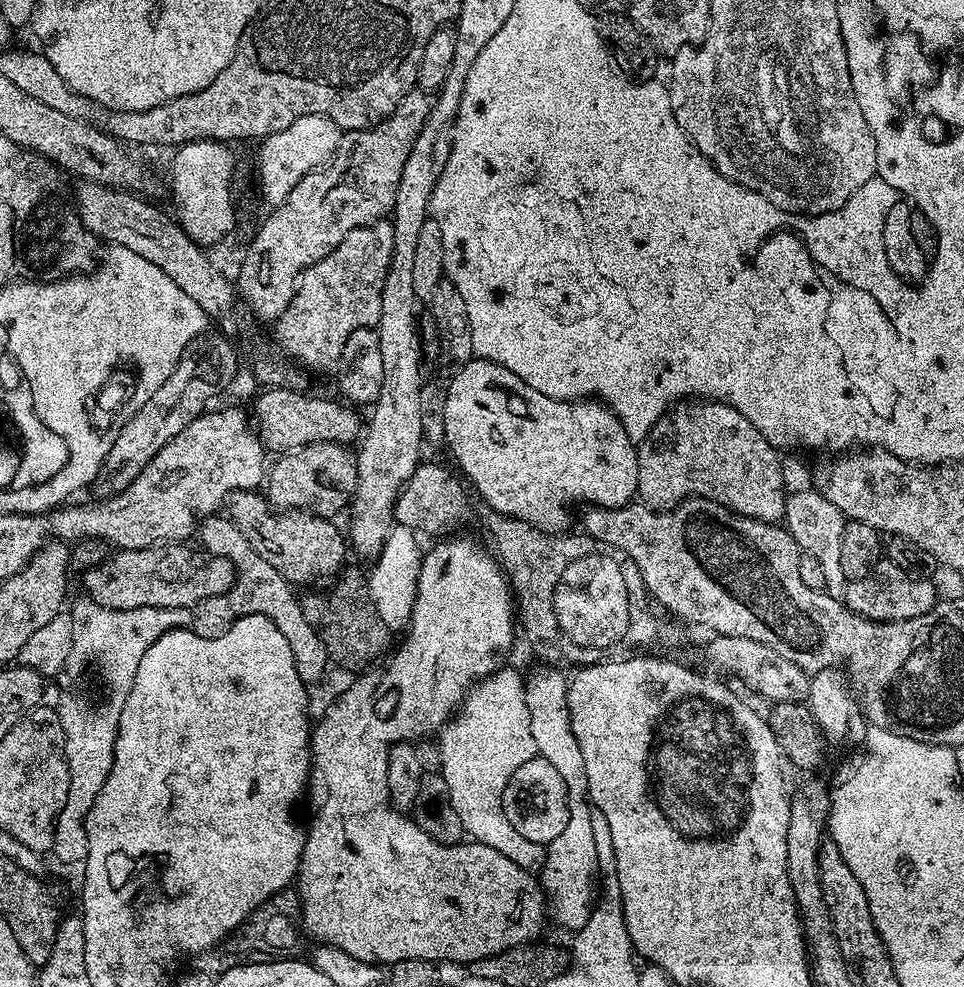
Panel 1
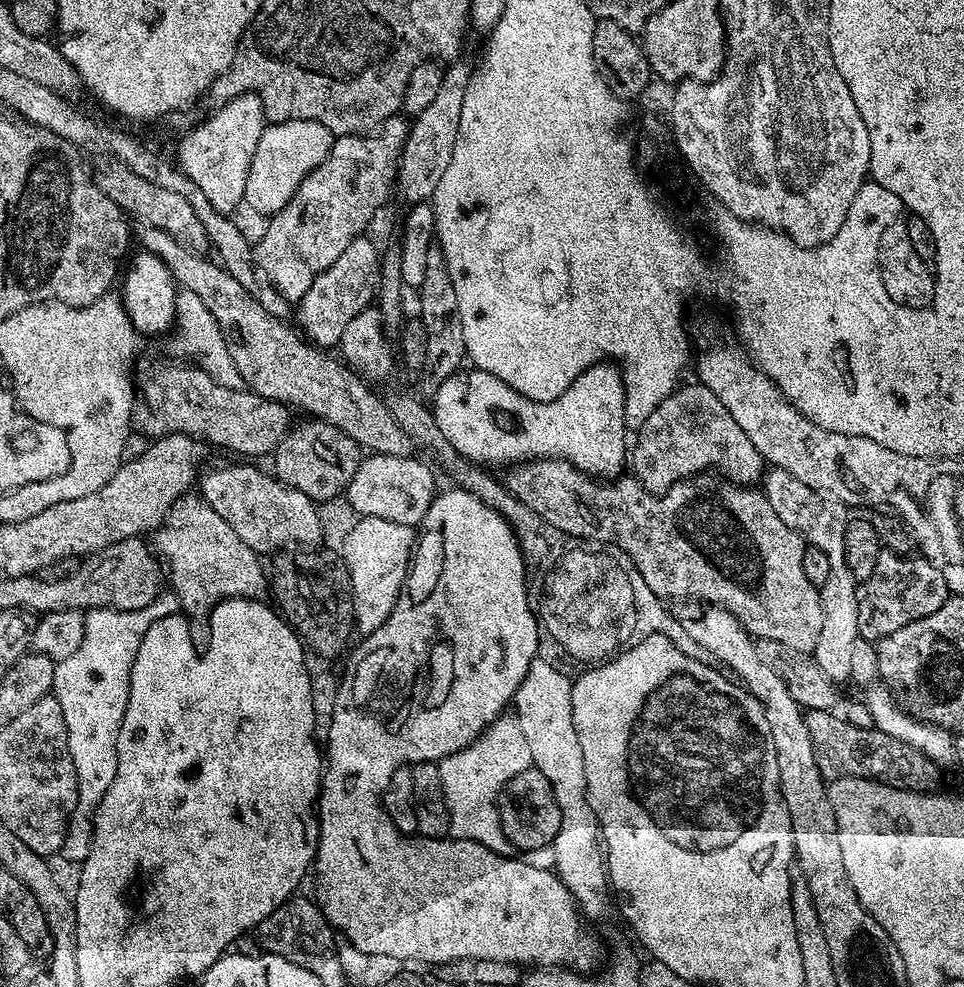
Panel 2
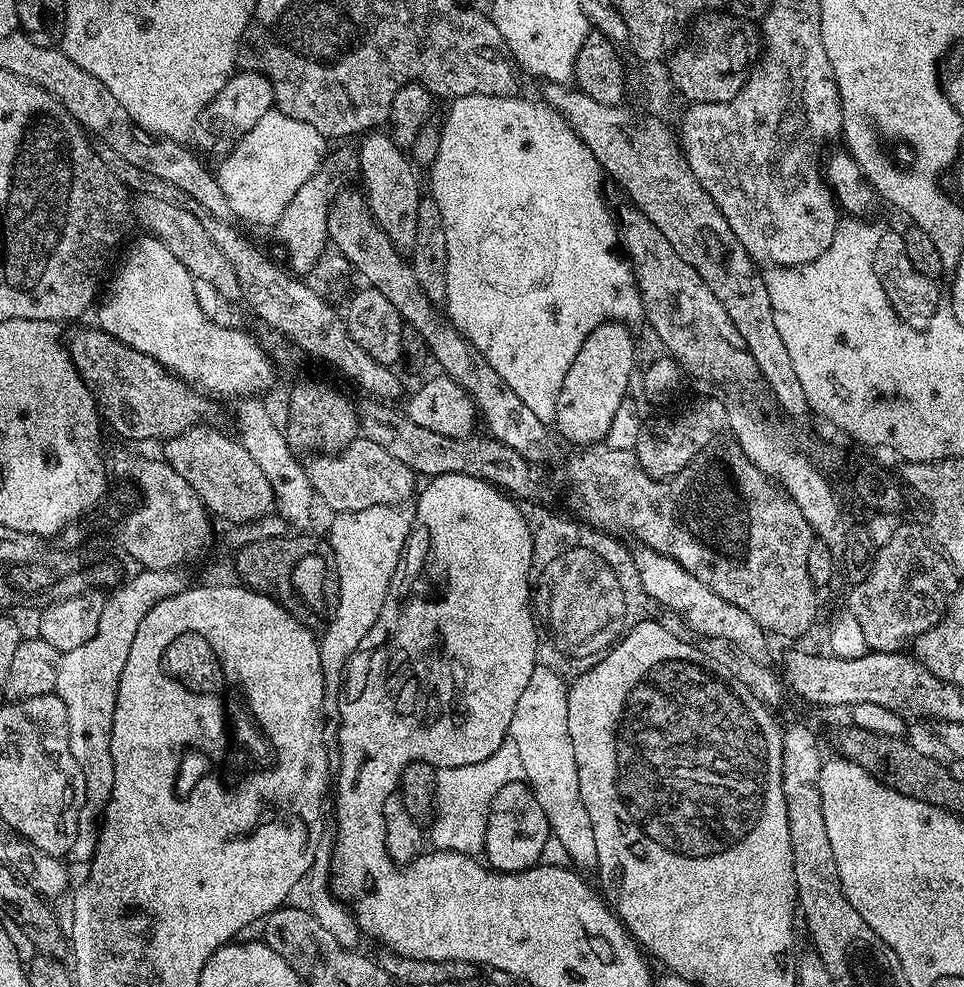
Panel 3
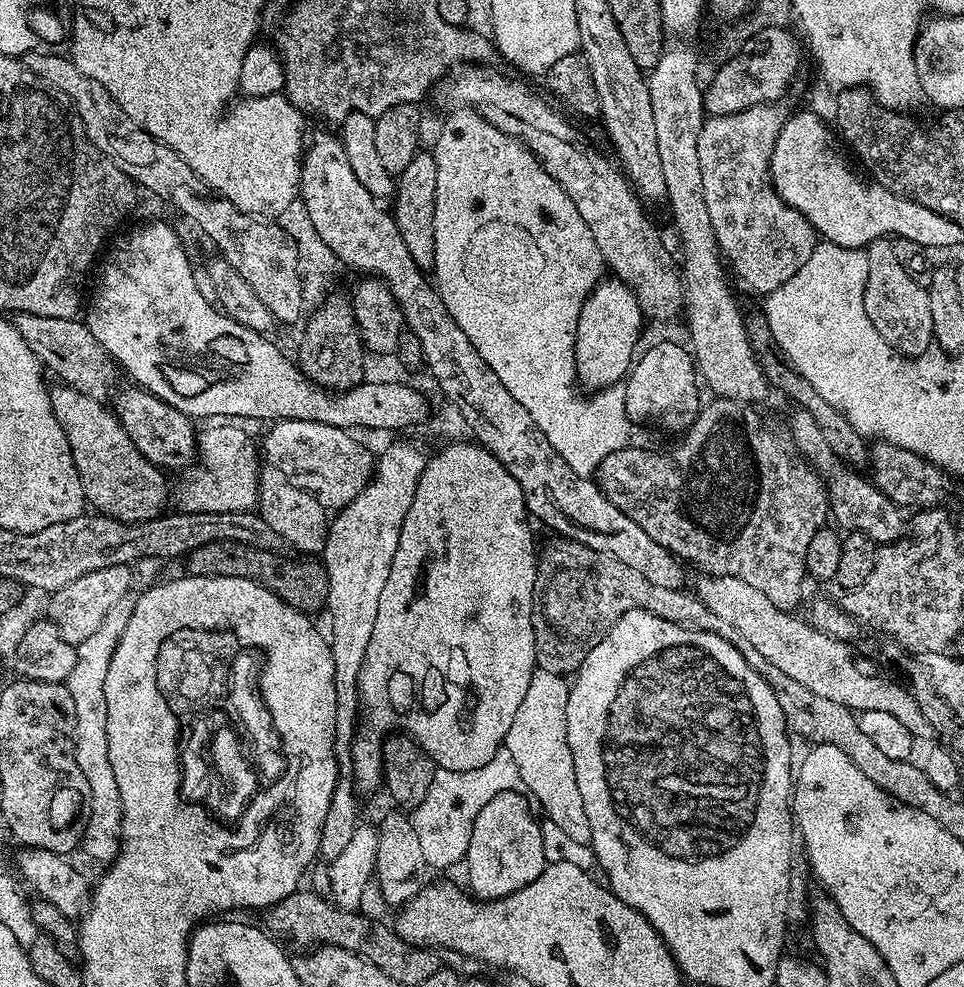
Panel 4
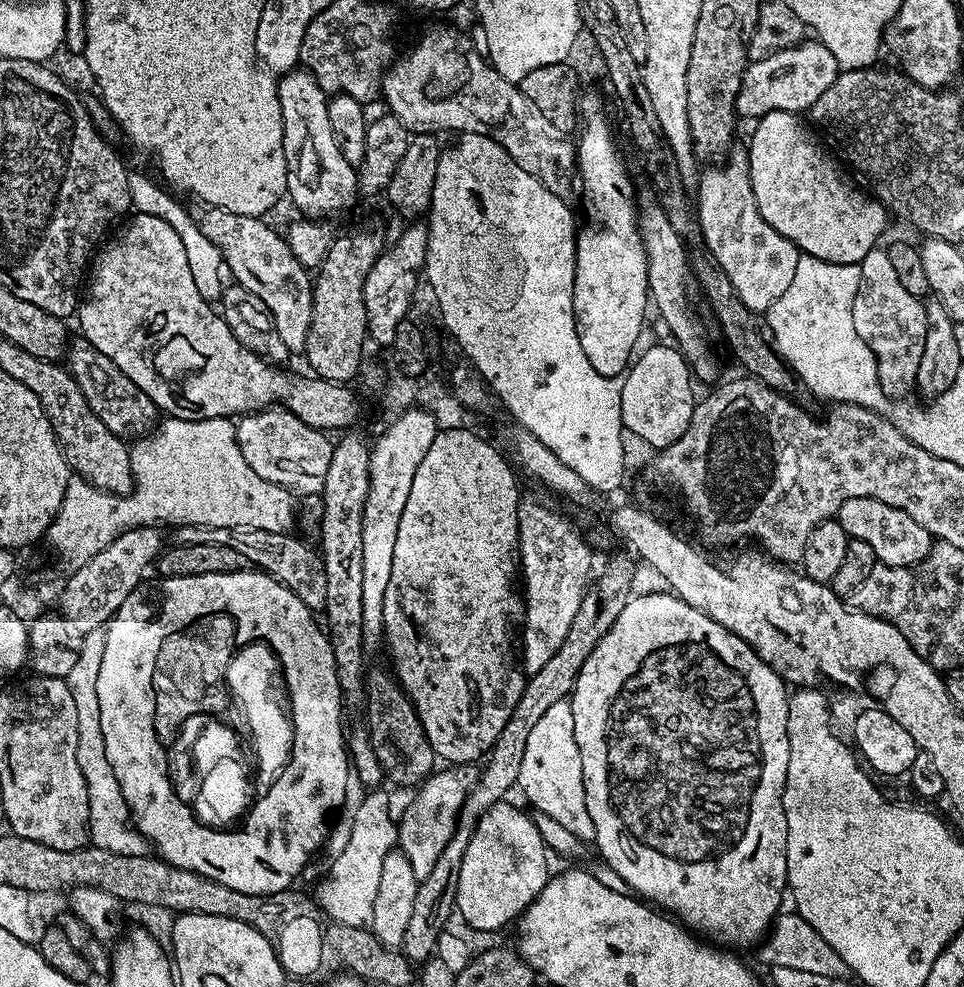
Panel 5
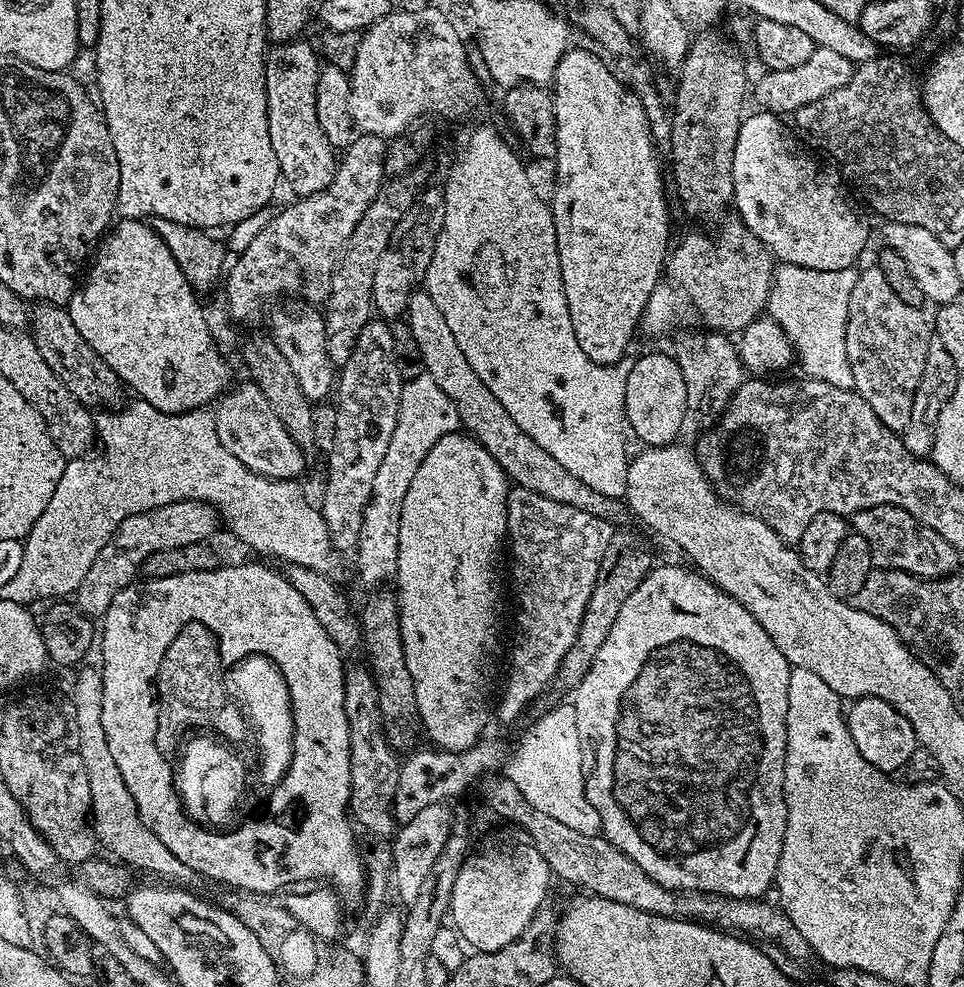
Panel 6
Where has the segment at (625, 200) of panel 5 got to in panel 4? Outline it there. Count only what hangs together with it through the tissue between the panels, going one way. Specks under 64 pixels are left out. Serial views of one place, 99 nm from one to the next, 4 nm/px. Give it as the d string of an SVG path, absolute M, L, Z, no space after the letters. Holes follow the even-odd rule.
M615 278L601 279L596 289L588 295L588 300L582 306L580 317L576 323L578 335L576 338L576 362L584 366L591 356L604 356L600 364L608 368L612 360L608 356L616 356L617 377L627 377L633 363L634 351L632 347L640 340L640 327L646 323L646 317L640 311L640 303L636 301L636 295Z

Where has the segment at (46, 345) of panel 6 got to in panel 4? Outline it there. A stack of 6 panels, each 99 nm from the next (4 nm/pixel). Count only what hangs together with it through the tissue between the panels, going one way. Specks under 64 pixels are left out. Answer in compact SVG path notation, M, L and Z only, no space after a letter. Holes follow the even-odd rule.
M131 387L124 389L117 396L114 411L126 434L130 434L130 442L138 446L141 454L161 470L184 468L192 459L197 459L198 428L192 425L195 423L174 406L162 402L147 388Z

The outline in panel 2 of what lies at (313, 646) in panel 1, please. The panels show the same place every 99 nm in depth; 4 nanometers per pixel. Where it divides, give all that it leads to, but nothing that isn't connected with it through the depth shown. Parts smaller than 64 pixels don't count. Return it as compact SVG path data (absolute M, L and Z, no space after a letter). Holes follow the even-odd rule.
M185 494L173 504L163 524L155 529L154 551L161 561L166 562L166 572L172 575L171 591L180 599L180 607L190 617L195 631L204 636L208 633L208 617L222 600L260 598L269 591L270 580L266 568L260 565L261 557L230 527L214 509L196 494Z

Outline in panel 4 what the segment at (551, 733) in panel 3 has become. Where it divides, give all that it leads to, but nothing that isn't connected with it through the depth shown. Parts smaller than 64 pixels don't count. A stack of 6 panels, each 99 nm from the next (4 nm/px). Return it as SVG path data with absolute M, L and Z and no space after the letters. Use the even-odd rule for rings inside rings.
M537 671L532 678L532 684L526 690L526 698L522 698L522 706L518 706L518 714L514 714L514 722L510 726L508 731L508 738L506 741L506 751L514 758L514 762L518 765L518 774L522 774L522 782L524 788L530 793L531 799L544 807L544 812L573 840L576 844L584 844L584 846L591 845L592 843L592 831L590 830L590 818L586 818L586 810L582 806L582 794L578 794L578 782L576 781L576 775L574 774L574 758L570 755L570 742L566 738L566 706L568 705L568 690L570 684L563 675L546 673Z

